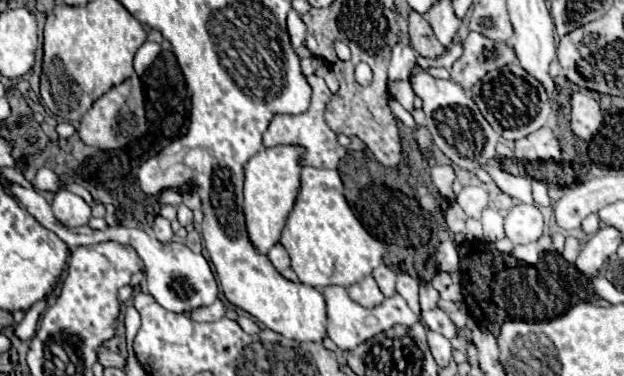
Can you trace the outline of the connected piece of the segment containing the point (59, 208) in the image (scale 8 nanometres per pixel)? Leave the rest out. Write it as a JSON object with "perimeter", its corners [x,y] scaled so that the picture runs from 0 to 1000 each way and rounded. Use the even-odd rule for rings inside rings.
{"perimeter":[[[95,508],[85,529],[85,572],[104,604],[130,604],[146,582],[146,551],[114,508]]]}

